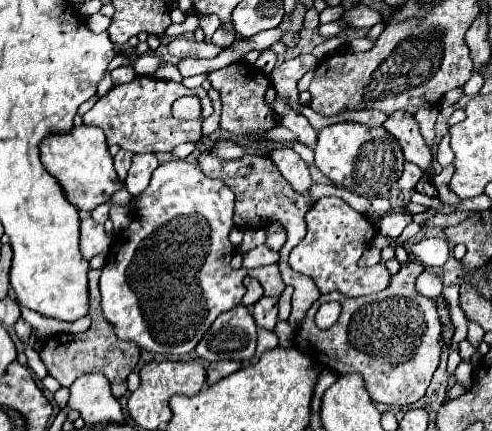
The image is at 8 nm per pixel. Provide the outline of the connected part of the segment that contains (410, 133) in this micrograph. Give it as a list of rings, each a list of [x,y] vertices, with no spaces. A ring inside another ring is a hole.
[[[397,110],[395,114],[389,114],[385,124],[383,124],[401,144],[405,160],[417,164],[431,180],[431,162],[433,162],[433,154],[431,148],[425,144],[421,132],[419,132],[419,124],[415,120],[413,114],[407,114],[403,110]]]

